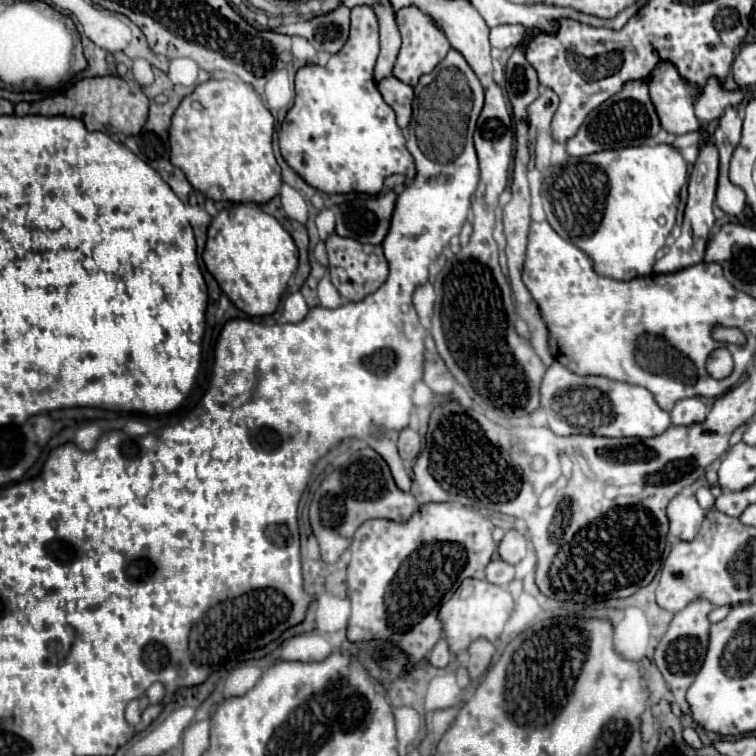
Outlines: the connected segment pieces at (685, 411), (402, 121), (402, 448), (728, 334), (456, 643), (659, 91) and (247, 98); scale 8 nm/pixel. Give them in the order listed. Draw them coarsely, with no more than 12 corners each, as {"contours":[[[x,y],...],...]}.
{"contours":[[[683,398],[671,410],[673,426],[703,422],[701,398]],[[387,76],[379,92],[395,110],[397,124],[411,122],[413,86]],[[405,428],[399,436],[403,460],[415,460],[421,450],[419,434]],[[715,326],[713,338],[724,344],[734,343],[738,332]],[[463,580],[439,608],[449,650],[495,642],[513,610],[507,588]],[[669,60],[651,72],[649,92],[663,130],[705,132],[699,90]],[[237,78],[171,124],[171,162],[215,202],[281,190],[275,120]]]}

